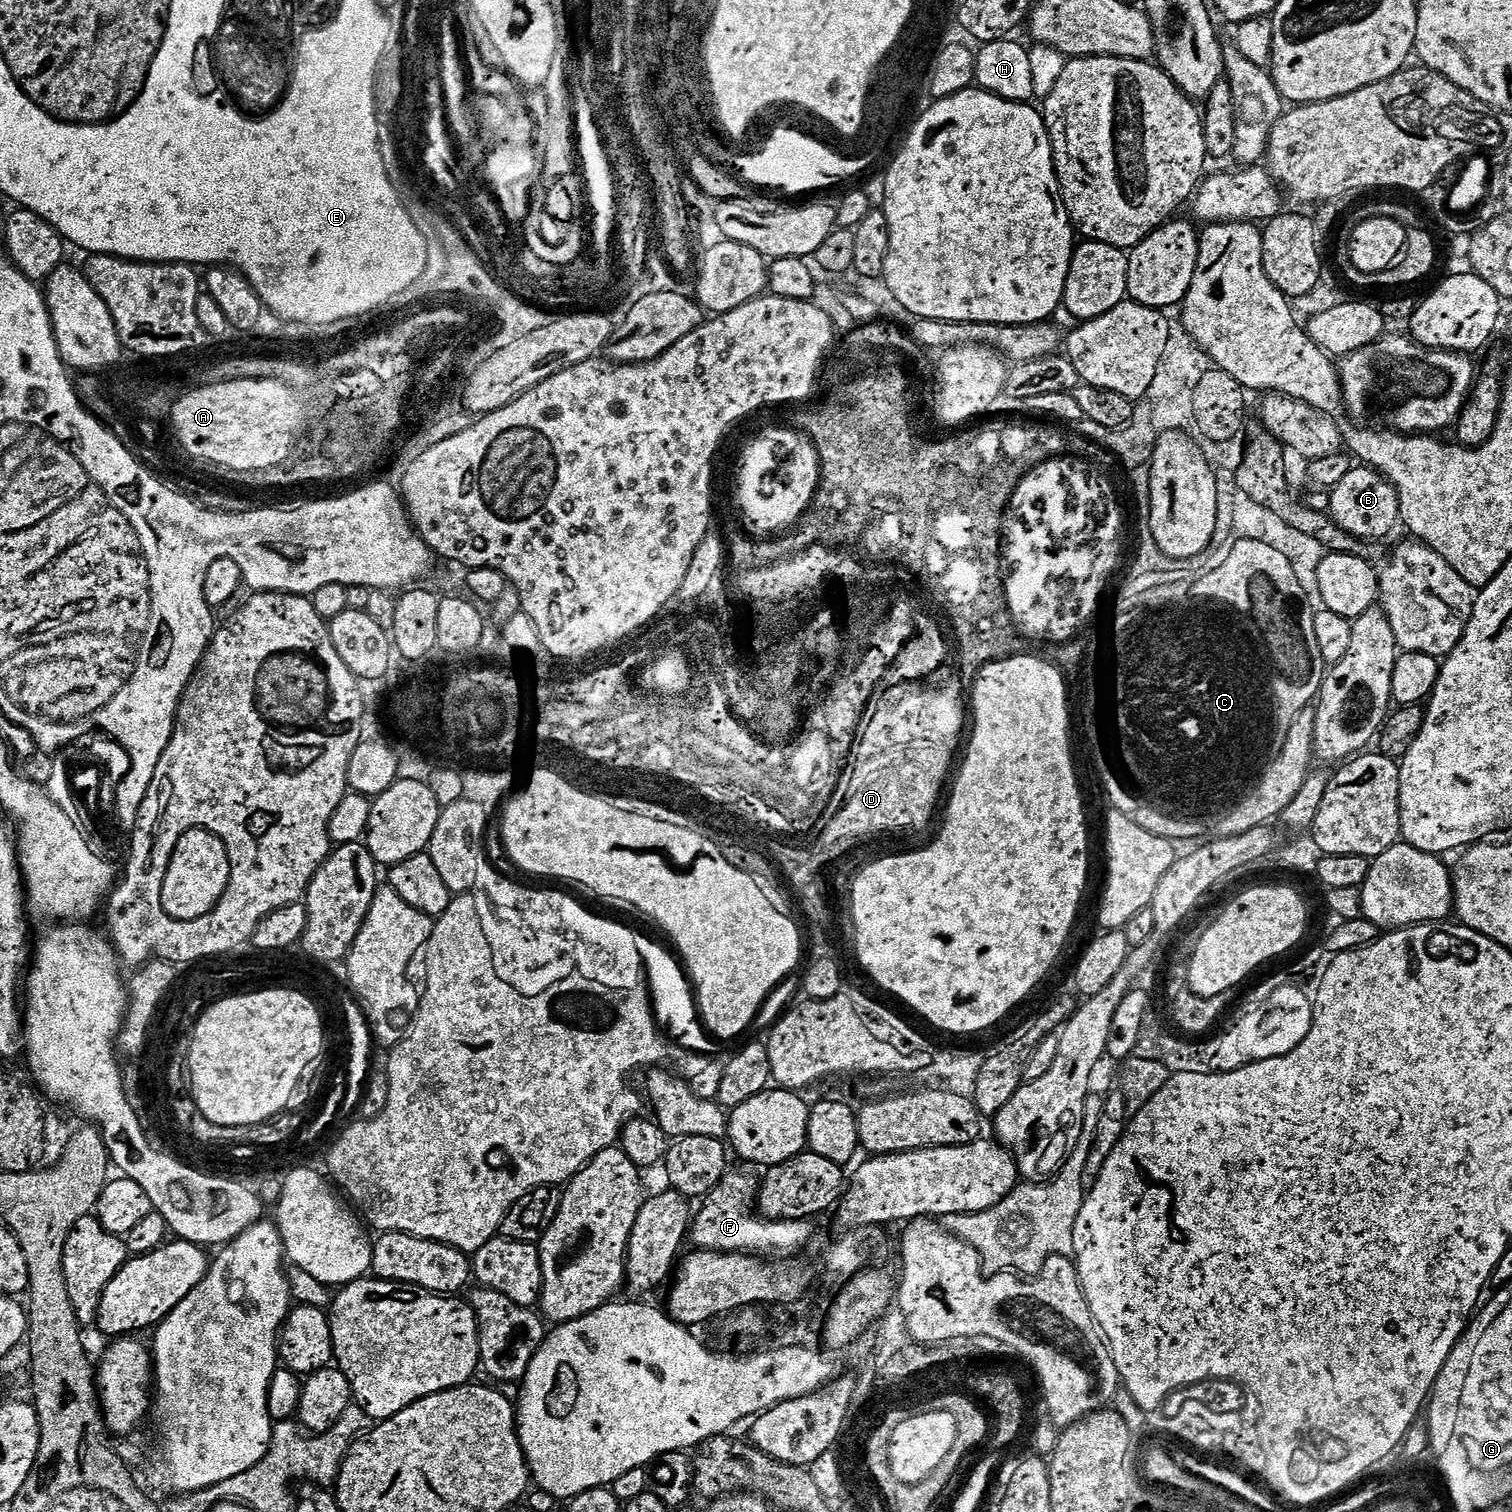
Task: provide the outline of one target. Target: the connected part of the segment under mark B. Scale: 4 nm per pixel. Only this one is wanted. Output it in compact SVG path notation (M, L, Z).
M1353 466L1348 474L1331 489L1327 511L1334 522L1358 539L1380 542L1400 524L1400 503L1392 483L1374 468Z

